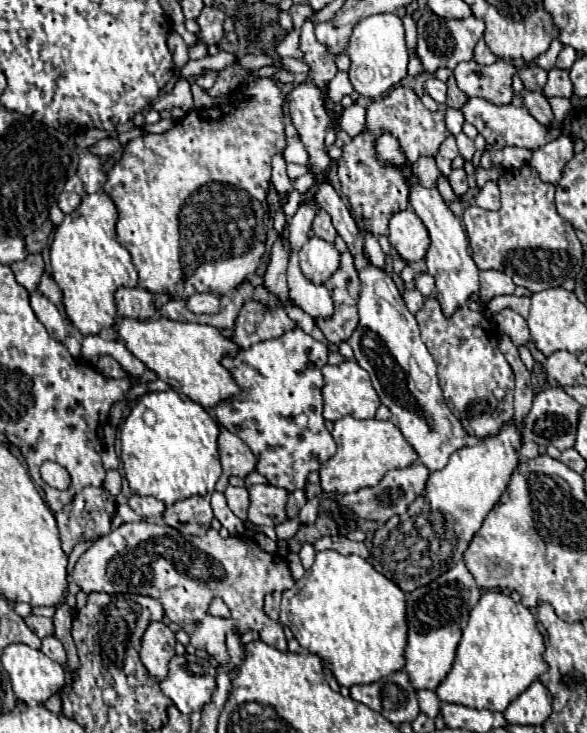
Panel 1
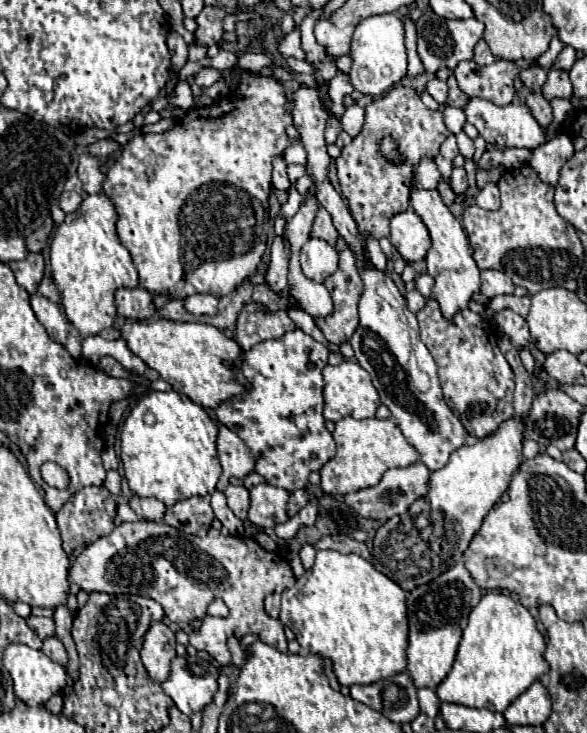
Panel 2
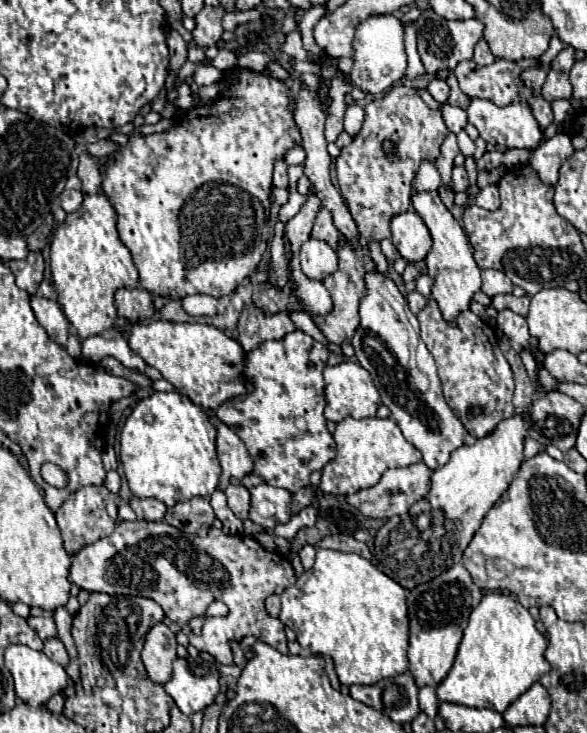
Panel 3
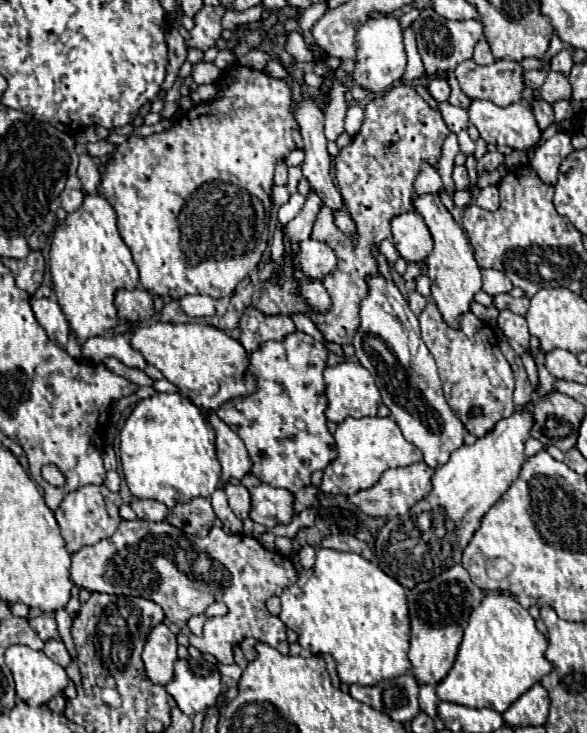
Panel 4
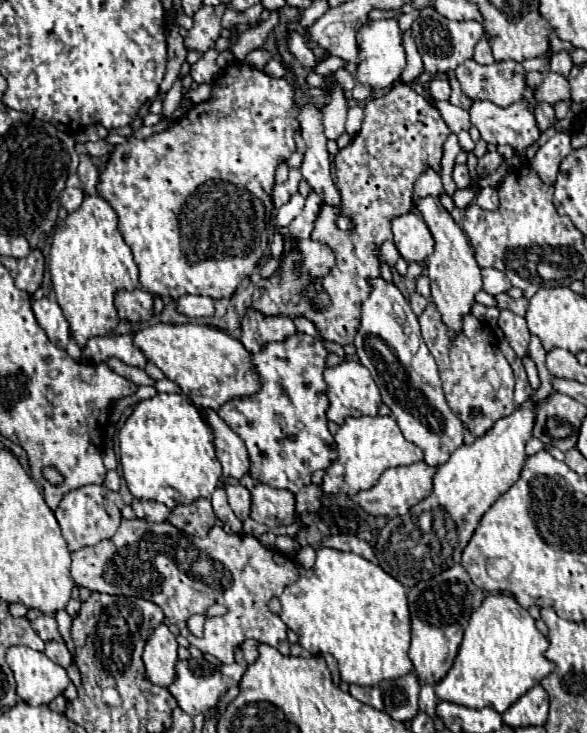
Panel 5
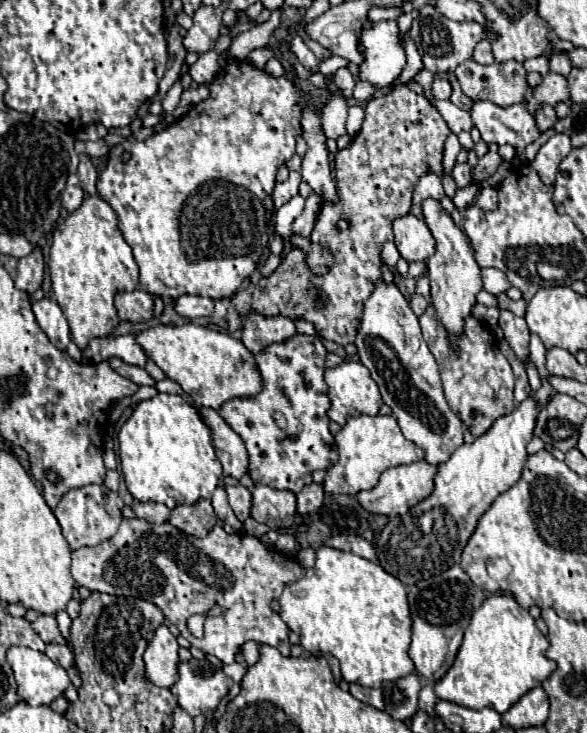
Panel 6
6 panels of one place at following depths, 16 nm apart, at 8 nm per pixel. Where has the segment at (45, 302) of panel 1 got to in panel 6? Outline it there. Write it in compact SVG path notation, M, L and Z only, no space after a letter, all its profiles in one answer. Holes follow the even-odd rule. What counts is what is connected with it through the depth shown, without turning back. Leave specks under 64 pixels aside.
M42 298L32 302L32 310L36 316L38 326L46 332L46 336L52 340L52 344L56 344L56 348L66 350L68 342L70 342L70 328L68 322L58 306L58 302L54 298Z

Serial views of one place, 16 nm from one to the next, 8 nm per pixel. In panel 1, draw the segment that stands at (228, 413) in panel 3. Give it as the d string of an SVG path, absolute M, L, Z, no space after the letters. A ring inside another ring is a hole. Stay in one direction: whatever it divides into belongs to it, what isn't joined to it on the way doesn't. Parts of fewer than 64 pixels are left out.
M294 328L276 340L264 340L260 344L252 344L252 348L240 348L234 358L222 358L220 364L232 374L234 382L242 392L232 396L230 400L222 400L214 408L214 416L220 426L228 432L242 438L250 450L258 456L256 470L268 478L272 486L280 486L288 492L302 490L306 484L306 476L312 470L318 470L320 464L336 454L336 444L330 432L324 426L322 418L322 386L324 378L320 368L326 364L328 348L306 334L302 328Z

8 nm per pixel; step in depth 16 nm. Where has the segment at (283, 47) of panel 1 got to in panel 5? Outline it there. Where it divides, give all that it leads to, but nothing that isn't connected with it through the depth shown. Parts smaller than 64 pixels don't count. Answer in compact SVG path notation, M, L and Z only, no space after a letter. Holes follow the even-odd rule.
M292 32L292 34L288 36L286 48L288 48L288 52L290 52L298 62L302 62L302 64L306 64L306 66L316 66L316 64L318 64L318 60L314 58L312 50L306 46L304 38L302 38L298 32Z

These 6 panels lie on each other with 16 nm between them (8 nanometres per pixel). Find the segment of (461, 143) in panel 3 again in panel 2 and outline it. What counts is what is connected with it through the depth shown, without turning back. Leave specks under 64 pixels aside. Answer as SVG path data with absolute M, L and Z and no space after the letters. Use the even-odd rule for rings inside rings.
M461 131L457 136L457 145L459 152L465 159L472 158L475 153L474 141L471 140L464 131Z

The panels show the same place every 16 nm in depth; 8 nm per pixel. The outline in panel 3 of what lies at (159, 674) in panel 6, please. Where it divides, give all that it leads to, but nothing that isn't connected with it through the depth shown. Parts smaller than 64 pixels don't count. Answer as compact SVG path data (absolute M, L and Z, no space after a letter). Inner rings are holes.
M162 622L154 624L144 638L142 662L150 680L164 684L172 672L172 660L176 658L176 636Z

